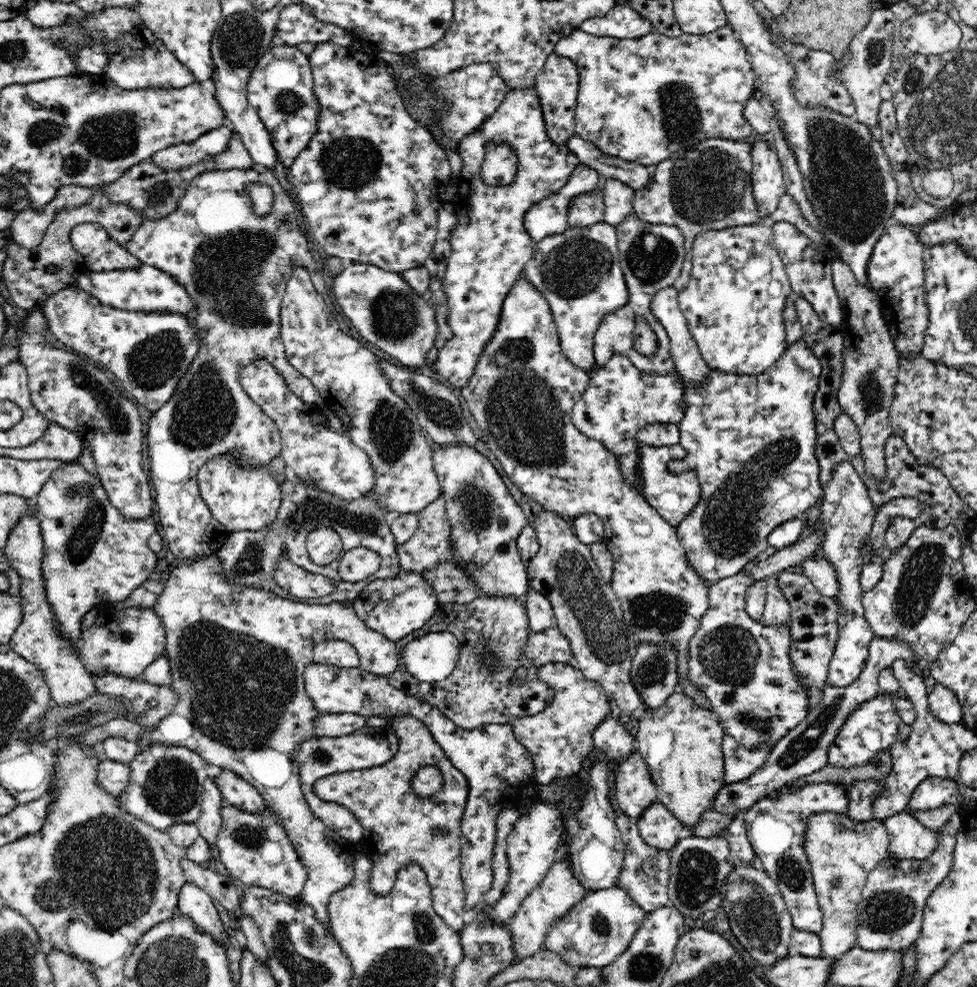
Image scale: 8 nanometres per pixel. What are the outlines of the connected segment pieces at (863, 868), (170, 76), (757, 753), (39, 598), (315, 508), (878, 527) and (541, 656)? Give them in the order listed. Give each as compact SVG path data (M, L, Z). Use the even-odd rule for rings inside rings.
M822 812L808 821L808 840L804 842L804 853L811 864L811 873L823 913L823 927L817 934L821 942L822 957L843 955L857 944L857 906L861 899L868 874L884 859L892 855L889 837L880 820L854 822L847 814Z
M141 21L134 24L129 31L120 33L116 40L106 40L102 44L98 40L93 45L93 50L107 56L104 75L122 89L183 88L197 81L192 71Z
M728 735L723 736L724 778L728 784L750 778L768 760L764 747L748 750Z
M25 513L12 526L12 532L9 532L4 546L5 558L16 570L17 575L21 577L22 620L8 643L20 656L31 661L41 670L41 674L49 686L53 704L76 705L78 702L95 695L97 688L94 684L94 678L88 674L81 661L79 651L70 643L64 642L64 639L60 638L60 631L56 631L56 615L53 614L52 607L46 598L46 591L44 591L44 578L41 570L43 552L40 521L36 515Z
M284 478L280 484L282 491L282 502L270 527L264 527L260 531L231 532L226 542L216 553L216 558L220 559L220 566L228 581L236 586L254 587L256 589L266 589L270 592L280 594L288 598L284 588L278 586L275 581L275 571L277 570L278 558L282 552L287 552L289 561L300 566L303 570L314 575L332 579L336 583L336 590L328 594L322 600L311 600L309 598L296 598L296 602L308 604L313 601L322 603L344 602L344 600L355 599L365 586L376 579L393 579L401 572L398 555L396 555L397 542L394 534L390 530L391 515L386 510L381 510L376 506L376 499L372 495L364 495L356 500L342 500L324 491L316 490L316 487L308 486L308 483L297 480L295 483ZM330 527L336 534L339 534L343 542L343 550L352 550L356 547L366 547L373 550L380 556L380 569L369 578L348 584L346 580L340 579L338 573L338 560L332 561L328 565L314 564L309 557L307 546L307 536L314 529Z
M912 497L892 499L891 502L877 507L877 513L868 538L870 547L872 547L872 558L876 558L878 562L886 558L889 551L885 547L885 532L888 530L888 525L893 523L891 520L902 517L912 519L915 522L920 516L921 509L920 501Z
M555 625L546 628L544 632L531 630L528 644L521 650L524 651L524 658L530 659L532 667L538 668L550 663L564 663L576 667L571 641Z

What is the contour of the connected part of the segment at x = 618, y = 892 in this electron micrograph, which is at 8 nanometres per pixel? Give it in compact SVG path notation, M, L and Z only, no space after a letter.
M618 885L588 891L564 917L552 924L546 934L544 948L556 953L566 964L577 969L607 967L628 948L647 916L648 914L636 905L636 901Z

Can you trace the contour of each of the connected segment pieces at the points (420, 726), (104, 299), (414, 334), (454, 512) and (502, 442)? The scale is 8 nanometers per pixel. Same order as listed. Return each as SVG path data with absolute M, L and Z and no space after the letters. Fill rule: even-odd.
M414 716L391 717L392 728L399 741L397 753L388 761L374 768L362 771L349 771L337 773L324 777L317 781L314 786L314 793L317 798L325 802L336 804L348 808L354 817L360 821L364 829L363 839L372 846L366 848L366 855L371 860L371 868L368 886L377 895L388 894L395 885L397 873L404 864L418 864L426 873L428 884L431 885L431 895L433 898L436 915L444 920L444 923L457 931L464 924L465 910L465 890L461 879L461 860L460 860L460 823L466 804L468 802L467 777L460 773L460 770L447 759L446 752L436 744L435 737L431 735L428 727ZM433 766L443 775L443 788L430 797L420 796L416 790L412 789L412 780L419 772L419 768Z
M140 264L137 268L130 269L112 269L108 270L108 272L94 272L89 270L78 276L76 287L96 297L105 306L127 312L190 314L190 311L194 308L194 303L192 303L194 298L186 293L184 285L180 284L179 280L176 280L175 276L172 276L170 272L164 272L162 269L150 264Z
M359 261L346 263L345 269L333 279L332 294L336 302L364 341L408 369L419 371L426 366L428 351L434 348L439 334L436 310L426 296L419 296L400 273L386 272L374 264Z
M468 444L432 445L432 462L440 483L441 498L444 498L444 512L448 515L448 543L453 550L454 564L468 579L472 579L472 586L476 587L476 596L524 597L529 591L529 580L526 577L524 560L519 554L517 538L520 531L528 526L528 519L504 485L498 470L485 455Z
M524 274L508 292L496 334L483 351L482 358L476 362L476 372L460 392L460 398L465 398L466 406L478 423L481 440L496 455L513 484L530 499L569 518L592 513L602 519L605 543L615 566L611 587L630 632L639 642L667 642L674 648L678 644L689 643L699 630L700 619L708 610L709 584L690 568L677 530L622 475L617 456L604 444L588 438L575 428L571 412L586 392L590 374L564 357L549 303Z

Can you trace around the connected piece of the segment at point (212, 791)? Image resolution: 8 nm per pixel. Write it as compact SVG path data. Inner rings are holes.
M208 777L204 784L204 794L202 798L201 814L196 822L199 828L200 837L206 840L206 843L212 848L214 855L217 855L217 837L222 826L222 808L224 806L222 793L216 787L214 778Z

